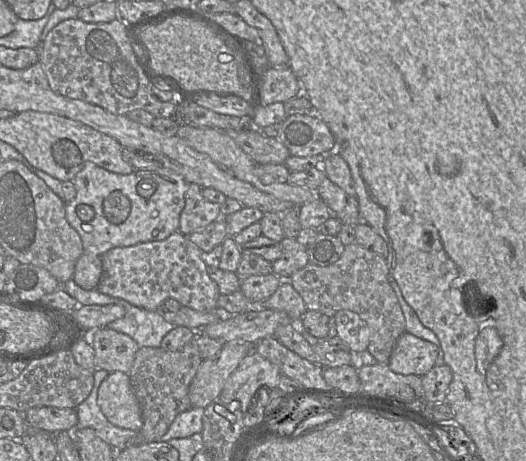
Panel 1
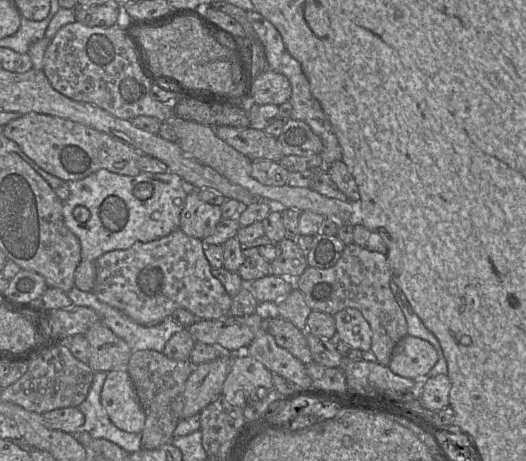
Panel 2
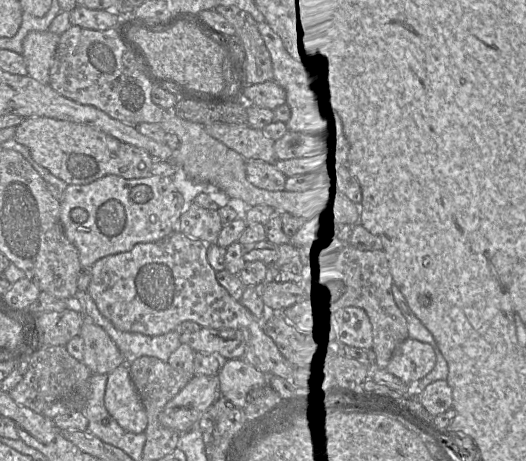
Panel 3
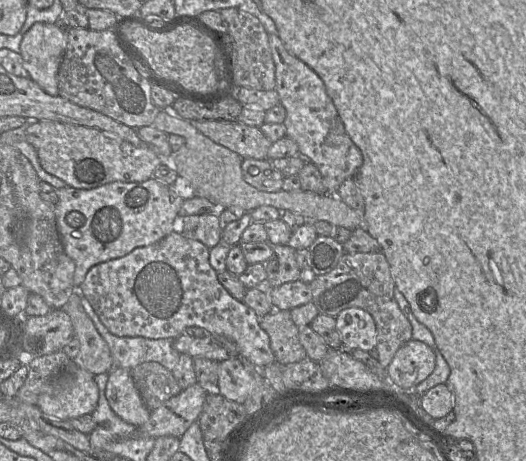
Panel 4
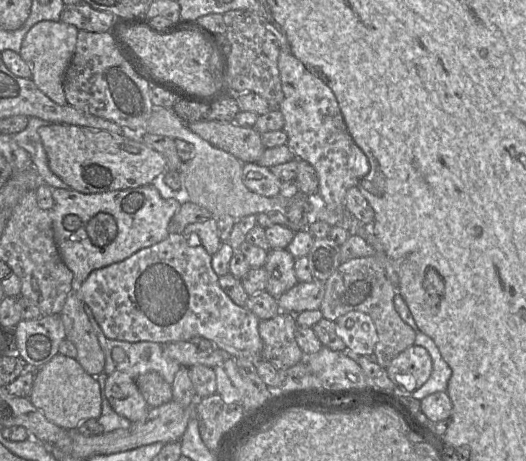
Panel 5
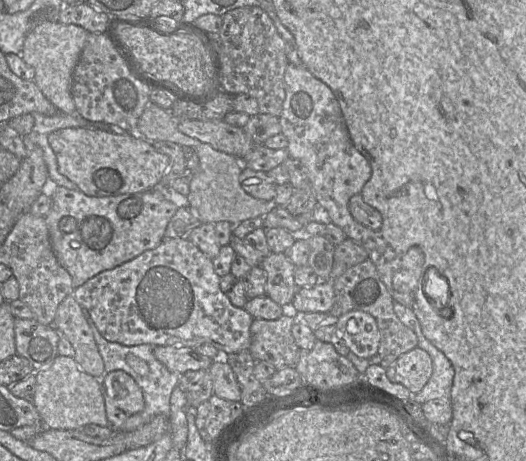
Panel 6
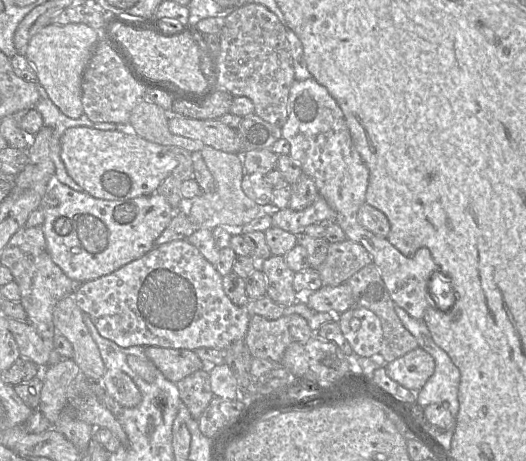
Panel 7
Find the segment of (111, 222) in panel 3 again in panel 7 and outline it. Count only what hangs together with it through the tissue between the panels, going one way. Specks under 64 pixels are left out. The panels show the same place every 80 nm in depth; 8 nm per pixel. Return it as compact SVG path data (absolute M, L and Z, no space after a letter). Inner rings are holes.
M58 181L48 186L40 205L45 214L42 225L48 253L53 262L75 284L109 275L126 264L137 260L155 247L155 241L174 217L174 209L158 193L127 200L104 200L88 193L77 192Z

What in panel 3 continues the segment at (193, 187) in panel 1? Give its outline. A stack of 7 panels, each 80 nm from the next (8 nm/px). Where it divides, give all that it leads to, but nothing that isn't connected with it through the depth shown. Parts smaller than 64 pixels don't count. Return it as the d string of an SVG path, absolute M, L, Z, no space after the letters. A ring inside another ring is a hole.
M194 202L187 204L179 218L178 230L207 245L216 244L223 225L217 210L200 207Z

